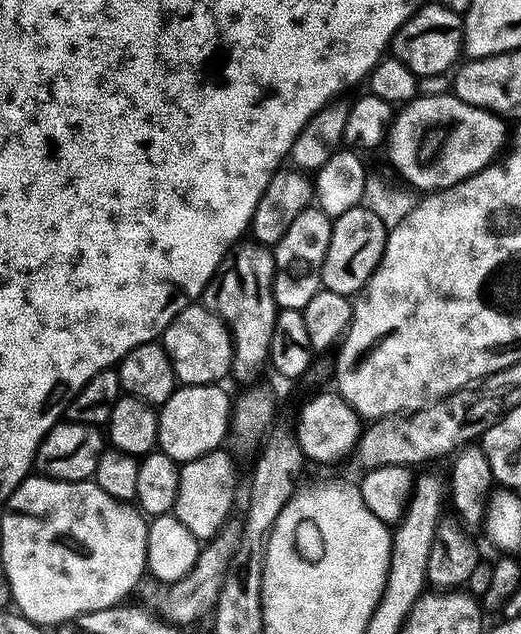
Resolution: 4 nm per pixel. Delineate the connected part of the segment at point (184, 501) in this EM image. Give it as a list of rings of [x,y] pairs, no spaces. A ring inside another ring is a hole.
[[[225,449],[209,451],[195,457],[190,463],[180,464],[179,493],[175,497],[172,514],[177,516],[199,541],[208,541],[226,523],[233,503],[233,485],[237,479],[230,452]]]

